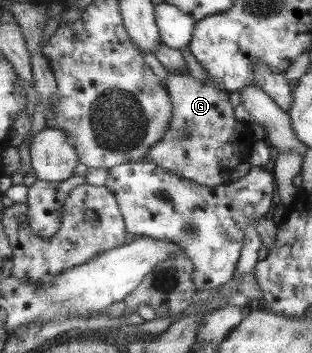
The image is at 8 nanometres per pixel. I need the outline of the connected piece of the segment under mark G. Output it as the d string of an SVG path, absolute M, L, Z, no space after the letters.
M189 70L185 74L168 72L166 85L175 106L175 116L167 135L151 147L147 160L154 161L180 178L204 186L218 186L232 182L236 166L249 160L255 143L249 122L240 122L230 104L230 91L211 80L198 80Z

